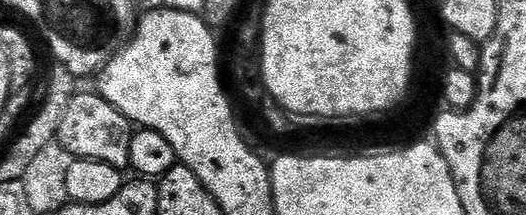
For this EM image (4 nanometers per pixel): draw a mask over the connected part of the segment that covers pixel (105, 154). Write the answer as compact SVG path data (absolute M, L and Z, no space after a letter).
M79 91L69 103L69 107L65 107L57 145L68 153L68 158L97 159L101 163L109 163L113 167L126 170L129 166L129 143L132 132L131 120L121 115L121 111L113 107L113 103L109 103L97 91Z

